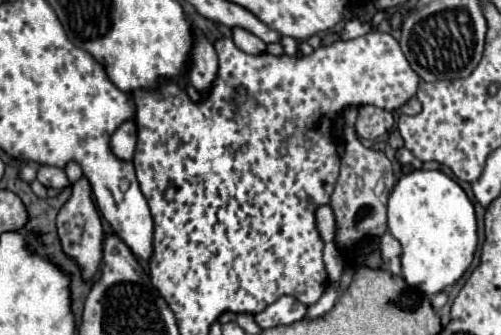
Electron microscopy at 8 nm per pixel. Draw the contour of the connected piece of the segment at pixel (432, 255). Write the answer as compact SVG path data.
M414 170L396 182L388 198L388 230L402 244L404 280L428 296L452 286L472 264L478 246L474 204L460 184L440 170Z

